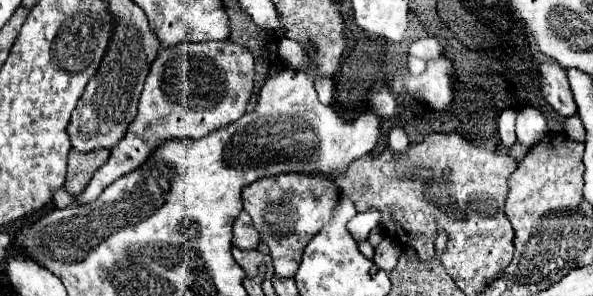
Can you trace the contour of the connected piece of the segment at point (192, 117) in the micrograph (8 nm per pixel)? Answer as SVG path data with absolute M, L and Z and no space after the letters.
M222 40L204 44L184 42L172 48L162 48L146 78L136 118L128 126L126 136L112 148L110 160L96 170L76 204L94 202L106 186L140 168L140 164L144 164L164 142L174 138L198 140L236 122L246 112L252 88L254 58L250 50L240 44Z

